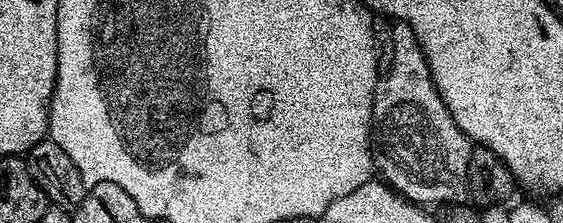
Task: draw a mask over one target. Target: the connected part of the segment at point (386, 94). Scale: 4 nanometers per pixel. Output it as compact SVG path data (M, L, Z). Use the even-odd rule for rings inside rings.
M392 23L394 57L376 85L376 96L372 106L372 157L377 172L393 191L400 192L405 199L417 205L447 205L462 203L468 199L468 162L474 146L458 129L450 109L442 101L432 80L430 65L420 48L418 37L408 23Z

